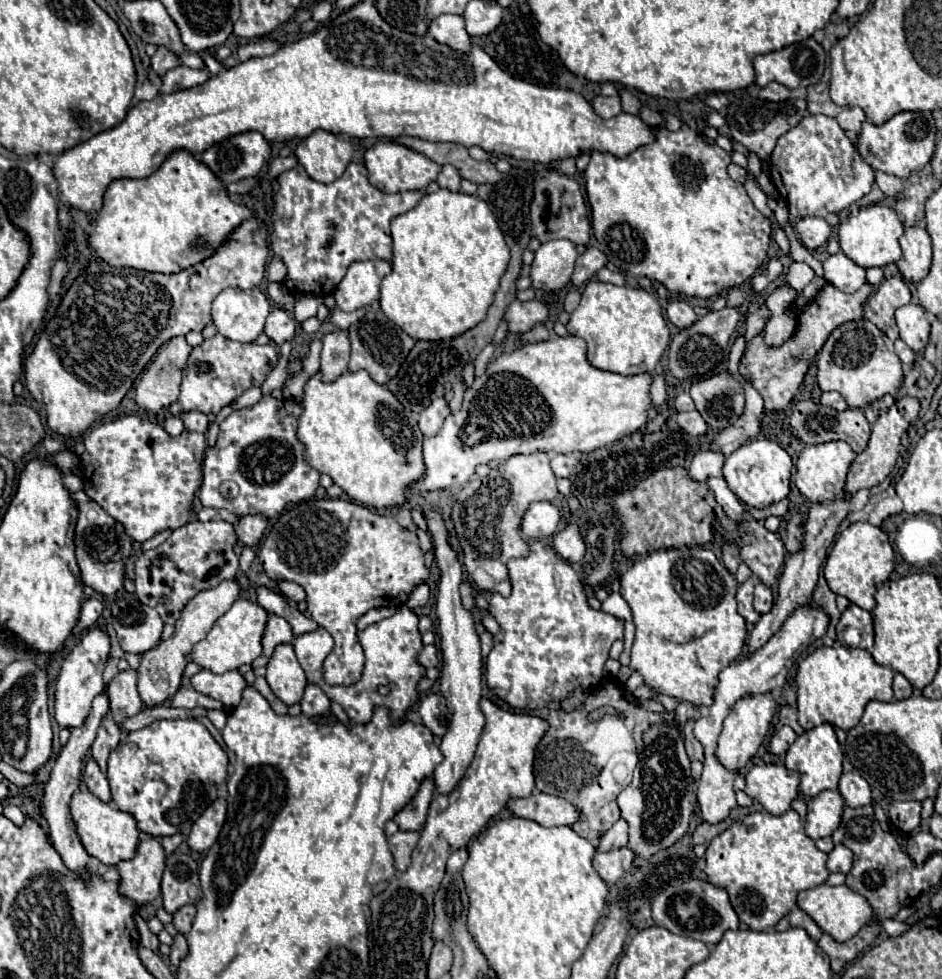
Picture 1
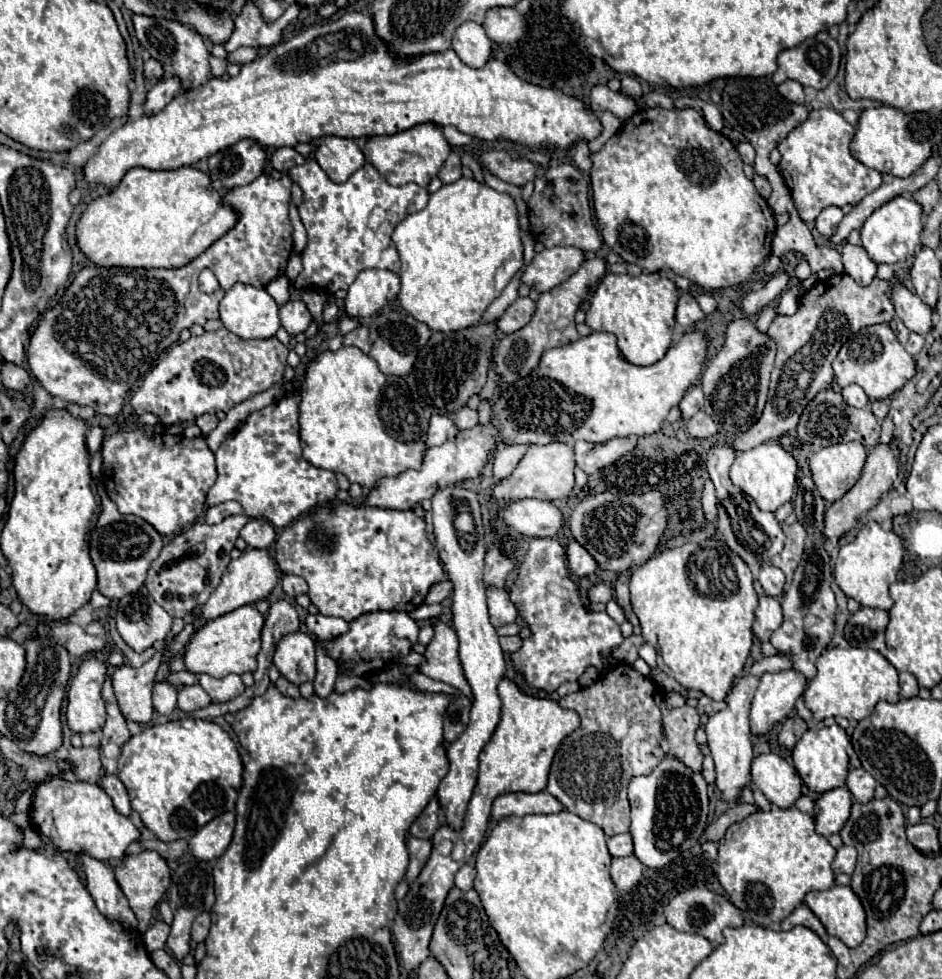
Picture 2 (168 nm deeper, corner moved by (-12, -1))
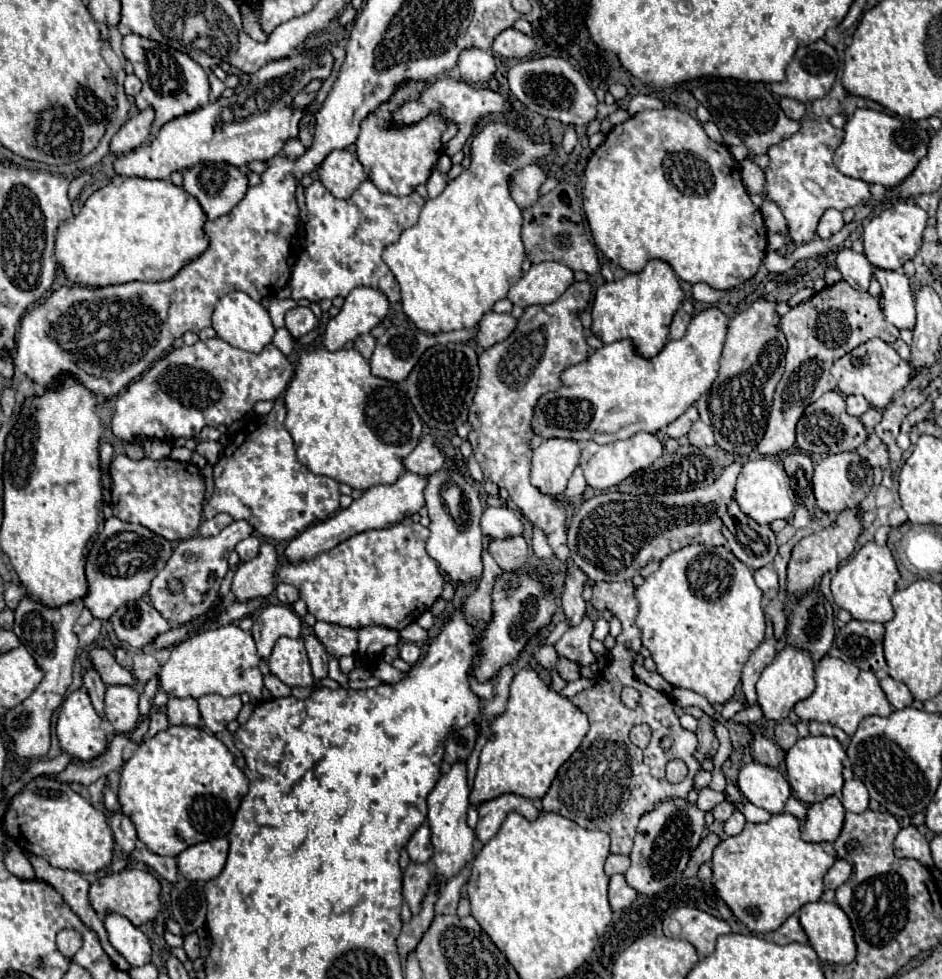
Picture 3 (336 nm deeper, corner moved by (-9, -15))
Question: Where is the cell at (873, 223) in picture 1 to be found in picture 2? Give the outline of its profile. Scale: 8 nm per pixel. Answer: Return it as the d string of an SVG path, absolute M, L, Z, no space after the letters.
M896 196L872 212L872 216L864 222L860 230L860 238L862 248L876 264L896 264L904 262L908 256L914 256L914 250L920 244L920 232L922 232L922 206L906 196Z

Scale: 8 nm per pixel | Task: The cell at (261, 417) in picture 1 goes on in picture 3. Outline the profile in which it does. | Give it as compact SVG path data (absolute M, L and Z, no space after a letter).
M277 398L269 414L239 430L223 448L213 468L215 492L203 508L205 518L227 512L233 520L247 520L265 538L291 540L313 522L327 520L339 510L339 482L309 472L297 460L293 438L285 430L283 420L285 402Z

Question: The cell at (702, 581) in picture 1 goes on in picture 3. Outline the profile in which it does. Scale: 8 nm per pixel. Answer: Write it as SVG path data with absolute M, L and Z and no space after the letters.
M691 544L691 546L685 546L685 548L669 554L667 558L663 558L659 570L653 572L653 574L649 574L649 576L645 578L645 584L637 588L637 600L639 600L639 604L641 604L639 616L637 616L637 626L639 626L641 634L643 634L643 646L651 652L651 658L653 658L655 664L657 664L657 672L659 672L669 684L673 684L673 686L677 686L677 688L687 688L687 690L693 690L693 692L705 696L713 706L715 706L715 704L725 704L725 702L733 696L733 692L735 692L735 688L737 688L737 684L739 684L739 680L741 680L741 670L743 670L745 662L749 660L751 652L763 642L763 636L765 636L765 614L763 614L763 608L761 608L763 592L757 588L757 584L755 584L755 580L753 580L753 572L751 572L741 560L737 560L737 558L733 556L733 552L731 552L729 548L725 548L725 546Z

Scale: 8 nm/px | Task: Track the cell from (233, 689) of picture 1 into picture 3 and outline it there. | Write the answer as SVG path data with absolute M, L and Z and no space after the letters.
M205 694L197 702L199 702L199 712L201 712L203 724L215 734L225 730L227 724L231 720L235 720L239 716L239 710L241 710L239 696L225 698L219 694Z

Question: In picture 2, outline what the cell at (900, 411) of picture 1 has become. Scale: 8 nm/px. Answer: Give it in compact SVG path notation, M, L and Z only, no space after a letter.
M892 440L890 444L880 444L880 446L874 446L870 452L868 452L868 458L866 458L866 464L864 464L864 470L862 470L862 476L860 480L838 500L834 502L828 510L826 510L826 528L824 528L824 536L830 538L830 536L844 536L848 530L852 530L858 522L858 516L862 512L868 512L870 508L874 508L878 504L878 500L882 498L882 494L886 494L894 480L898 478L898 472L900 472L900 450L896 446L896 440Z

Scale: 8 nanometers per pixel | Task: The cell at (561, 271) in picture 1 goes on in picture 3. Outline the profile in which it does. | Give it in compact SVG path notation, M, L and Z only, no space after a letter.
M557 262L533 264L517 284L509 288L507 298L521 308L531 304L555 302L573 282L573 270Z

